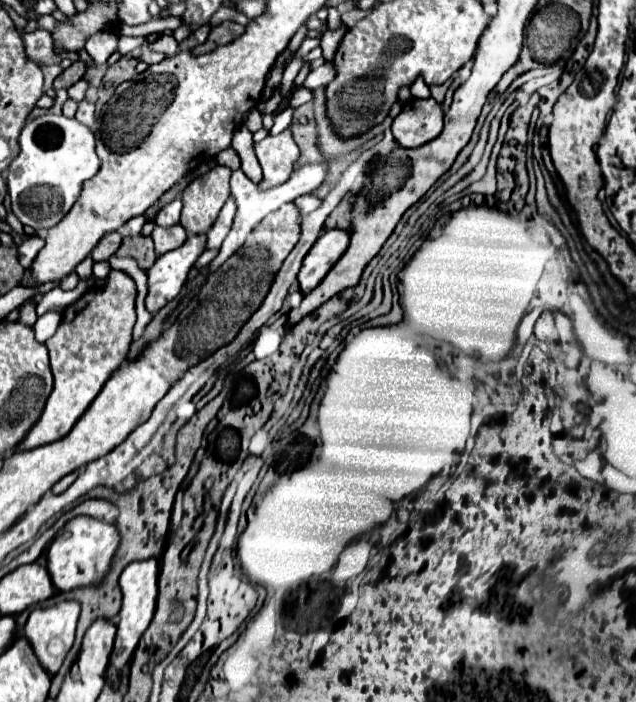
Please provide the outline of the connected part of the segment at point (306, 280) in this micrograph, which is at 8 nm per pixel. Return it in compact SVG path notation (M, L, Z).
M325 230L319 242L315 242L315 246L311 248L311 254L307 254L307 258L303 260L303 270L299 272L299 284L303 292L313 290L327 276L327 272L349 248L349 240L351 232L347 230Z

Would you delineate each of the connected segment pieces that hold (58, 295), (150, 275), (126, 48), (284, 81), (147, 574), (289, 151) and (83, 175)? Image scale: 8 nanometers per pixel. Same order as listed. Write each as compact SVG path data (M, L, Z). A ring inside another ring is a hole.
M89 280L79 282L71 291L63 291L60 287L56 287L49 292L46 292L41 302L36 307L37 317L42 316L51 308L57 306L68 306L74 303L81 294L85 294L89 288Z
M191 234L187 242L179 250L171 250L155 260L155 264L147 270L147 286L149 294L145 298L147 310L155 316L165 304L179 296L183 284L187 282L187 274L193 262L205 250L205 236Z
M119 36L117 49L122 55L129 54L129 52L133 51L135 48L140 47L143 40L145 41L146 38Z
M289 64L283 72L283 78L281 78L281 100L287 100L289 94L291 94L291 88L293 88L293 80L297 76L297 72L301 70L301 66L293 66Z
M143 560L143 562L131 562L123 574L121 574L121 592L123 592L123 606L117 618L117 636L115 636L115 646L111 652L111 662L107 668L107 678L113 686L119 686L119 676L121 670L129 664L137 642L141 638L141 634L147 630L153 612L155 612L155 600L157 600L157 576L159 576L159 564L157 560Z
M287 128L279 136L267 136L263 142L255 144L255 154L263 168L263 182L259 188L267 190L287 182L293 172L293 164L299 158L299 148Z
M43 114L25 124L19 136L19 146L21 152L7 172L7 186L13 204L11 210L23 226L35 230L53 228L77 202L83 182L93 178L101 168L101 160L95 152L95 134L77 118Z

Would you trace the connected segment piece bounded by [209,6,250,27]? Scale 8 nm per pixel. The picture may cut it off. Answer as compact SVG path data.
M221 6L217 10L217 12L211 17L211 19L209 20L209 24L211 25L211 27L214 27L226 20L237 22L243 26L247 26L247 24L249 24L250 22L249 18L245 16L243 13L235 9Z

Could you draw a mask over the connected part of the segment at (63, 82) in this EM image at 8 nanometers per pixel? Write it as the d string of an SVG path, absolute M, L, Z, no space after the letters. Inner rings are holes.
M77 60L77 62L73 62L67 70L63 70L63 72L59 74L59 78L55 80L53 88L55 88L55 90L57 90L57 88L69 88L69 86L73 86L77 80L81 80L85 72L87 72L87 64L85 64L83 60Z

